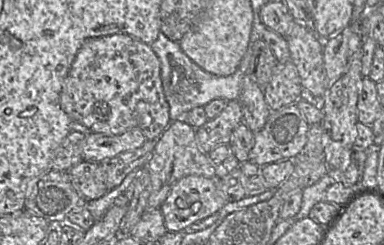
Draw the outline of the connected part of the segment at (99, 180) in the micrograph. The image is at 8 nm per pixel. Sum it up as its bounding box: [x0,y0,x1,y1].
[68,161,108,201]

